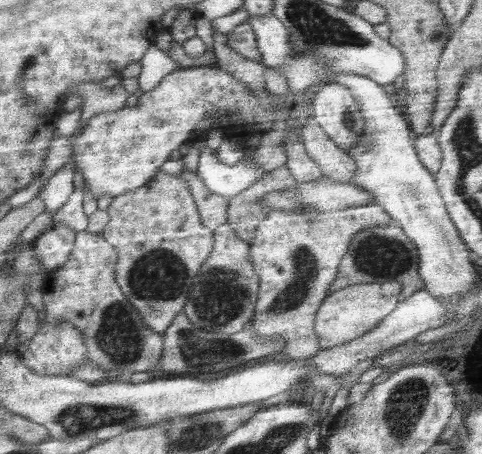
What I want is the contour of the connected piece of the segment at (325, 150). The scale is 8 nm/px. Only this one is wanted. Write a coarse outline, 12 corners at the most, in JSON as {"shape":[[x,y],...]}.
{"shape":[[308,118],[300,132],[323,176],[350,183],[354,159]]}

